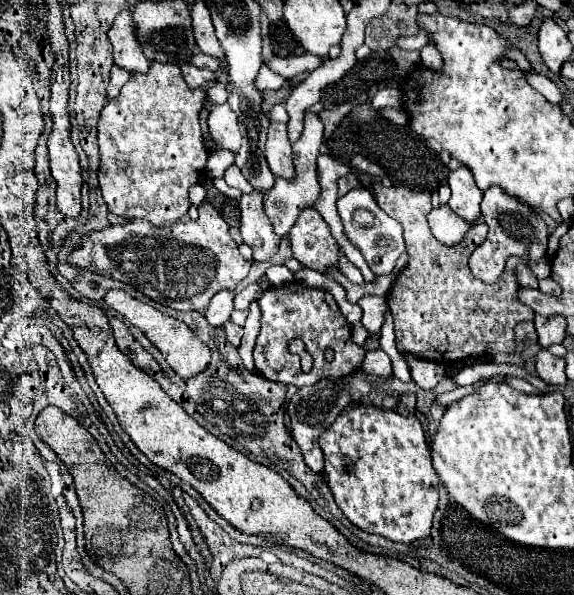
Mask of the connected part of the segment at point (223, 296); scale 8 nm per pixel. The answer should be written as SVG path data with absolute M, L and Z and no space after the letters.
M220 291L210 299L210 305L204 315L212 327L222 327L230 319L230 313L234 311L232 299L234 299L232 291Z

